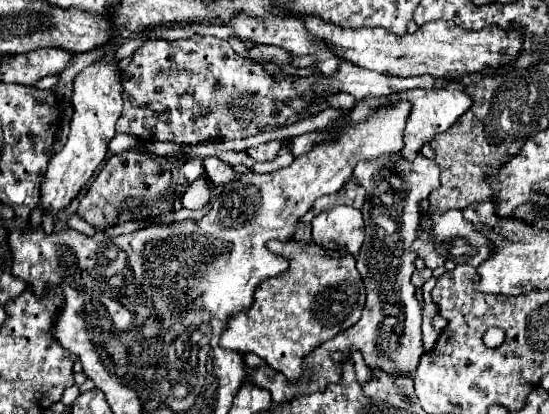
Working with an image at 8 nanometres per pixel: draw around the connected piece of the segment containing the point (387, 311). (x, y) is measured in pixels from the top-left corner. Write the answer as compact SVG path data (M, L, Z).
M391 154L379 156L377 160L359 162L353 178L367 192L365 206L361 208L365 220L365 240L357 254L357 270L365 282L367 304L355 326L339 332L335 338L323 342L323 346L307 354L303 360L307 376L299 382L299 390L303 394L321 392L325 390L325 384L341 378L341 366L329 358L331 352L349 354L351 348L357 348L369 368L379 366L385 370L407 370L411 376L415 376L415 366L423 354L421 306L415 298L415 286L411 284L417 254L411 252L411 244L421 226L421 202L427 200L427 196L439 186L439 168L423 154L419 154L413 162L405 160L401 154Z

